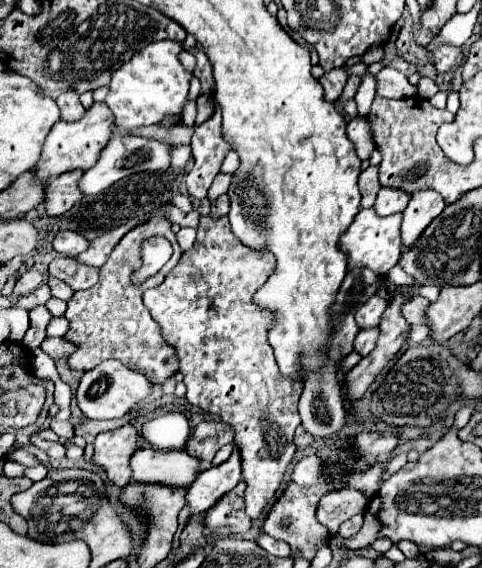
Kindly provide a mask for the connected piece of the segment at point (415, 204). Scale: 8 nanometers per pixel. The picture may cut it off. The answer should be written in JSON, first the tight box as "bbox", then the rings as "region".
{"bbox":[401,189,445,247],"region":[[[421,189],[419,193],[413,193],[407,209],[403,211],[403,225],[401,225],[403,245],[411,247],[415,243],[415,239],[423,233],[423,229],[443,209],[445,209],[445,201],[433,189]]]}

